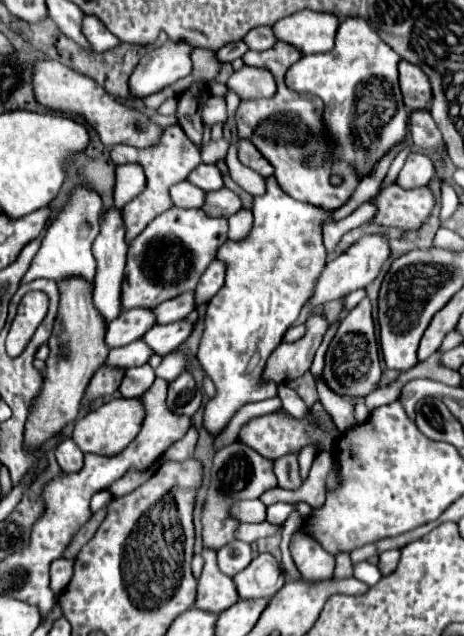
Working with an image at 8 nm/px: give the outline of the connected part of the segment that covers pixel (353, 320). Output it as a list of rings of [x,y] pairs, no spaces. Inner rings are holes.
[[[364,298],[356,308],[352,308],[340,320],[340,326],[326,350],[326,364],[324,364],[322,380],[338,396],[366,398],[372,390],[376,390],[380,376],[382,376],[382,370],[380,370],[380,360],[378,360],[378,344],[374,336],[372,306],[370,306],[370,300]]]

